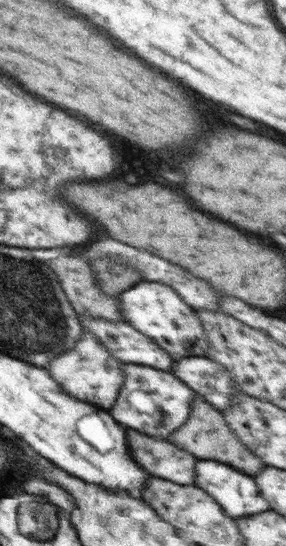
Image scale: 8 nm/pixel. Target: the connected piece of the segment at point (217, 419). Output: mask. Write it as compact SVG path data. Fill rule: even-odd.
M199 396L192 402L191 416L185 422L185 426L181 426L181 430L177 430L177 434L173 434L169 442L177 442L177 446L185 446L185 450L197 454L197 458L217 460L228 463L229 466L237 466L237 470L245 470L245 474L259 474L265 468L265 462L237 437L224 418L223 412Z

